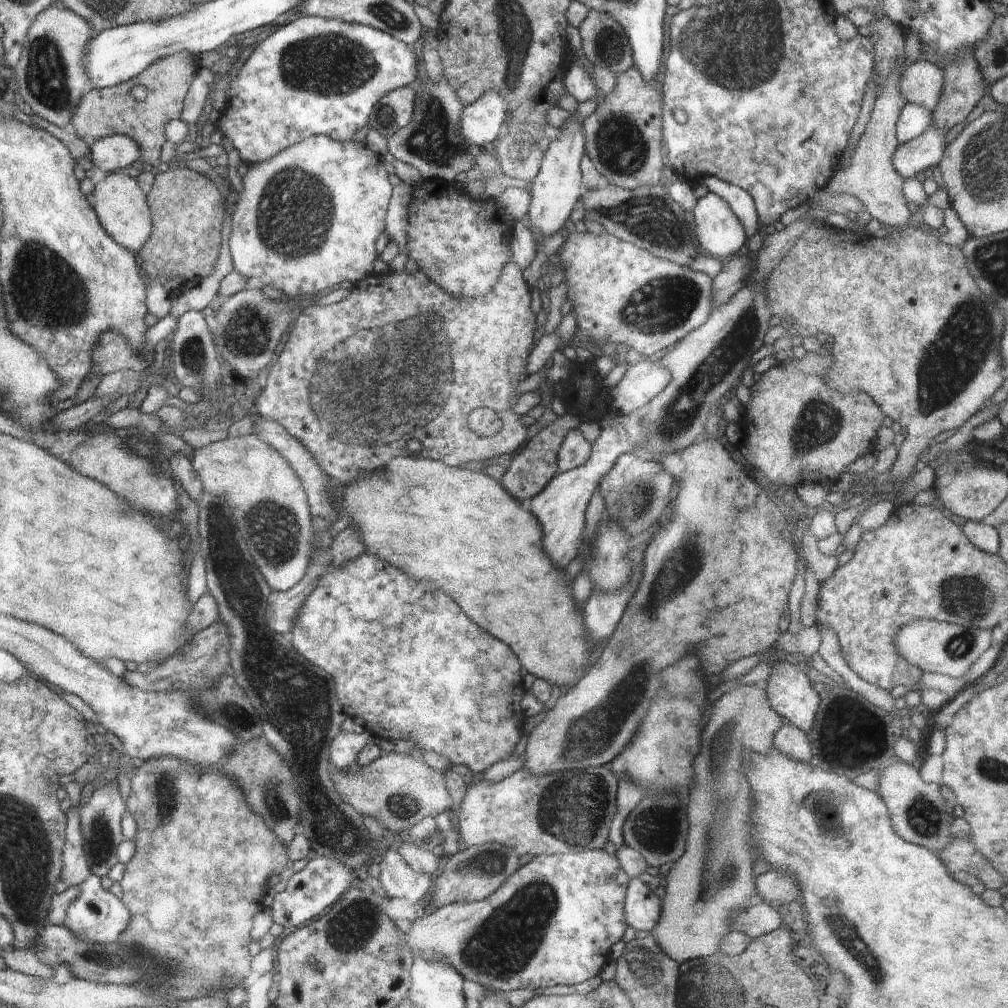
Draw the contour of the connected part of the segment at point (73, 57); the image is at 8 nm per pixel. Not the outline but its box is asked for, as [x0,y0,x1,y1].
[15,5,96,128]

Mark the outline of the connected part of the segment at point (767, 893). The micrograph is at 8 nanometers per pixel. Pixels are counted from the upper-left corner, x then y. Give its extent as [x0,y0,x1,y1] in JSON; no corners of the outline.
[755,872,800,912]

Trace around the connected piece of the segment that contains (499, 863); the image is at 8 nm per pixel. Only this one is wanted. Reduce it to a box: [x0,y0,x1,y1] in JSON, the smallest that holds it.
[429,843,519,909]

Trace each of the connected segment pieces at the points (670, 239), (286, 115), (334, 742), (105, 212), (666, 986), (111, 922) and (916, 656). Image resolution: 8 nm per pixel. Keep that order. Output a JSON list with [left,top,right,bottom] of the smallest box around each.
[[580,184,706,267],[216,14,418,166],[329,730,377,770],[90,170,153,252],[616,932,680,1006],[65,875,130,946],[893,619,993,678]]

